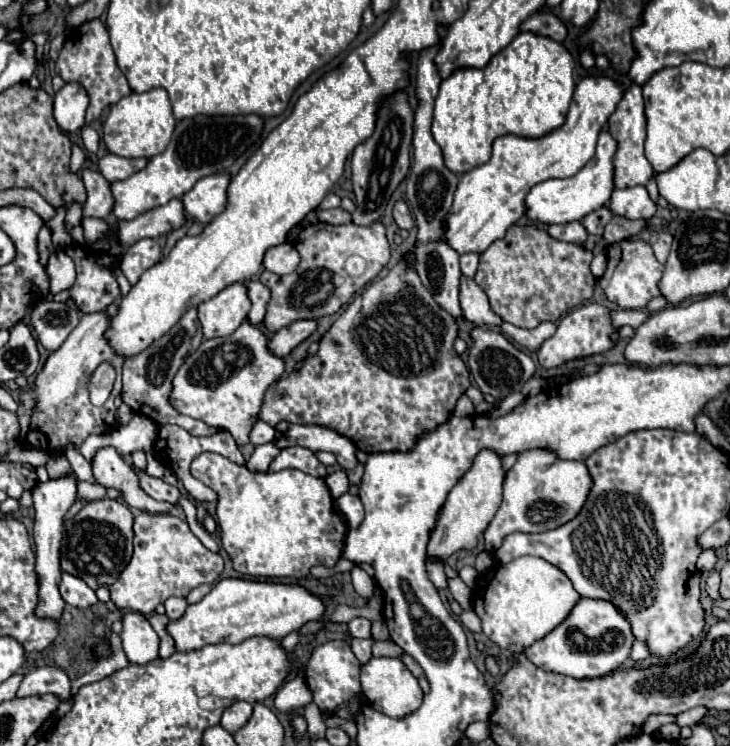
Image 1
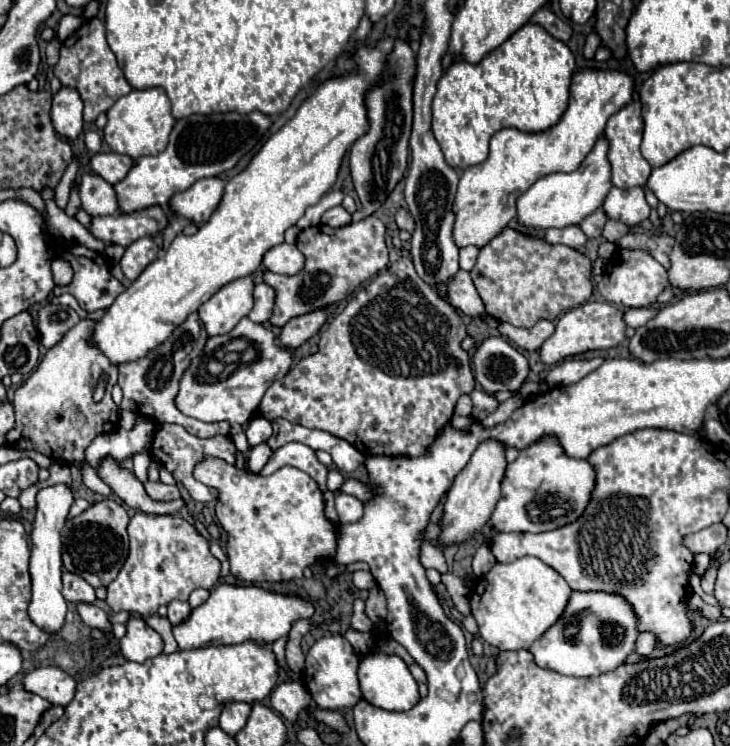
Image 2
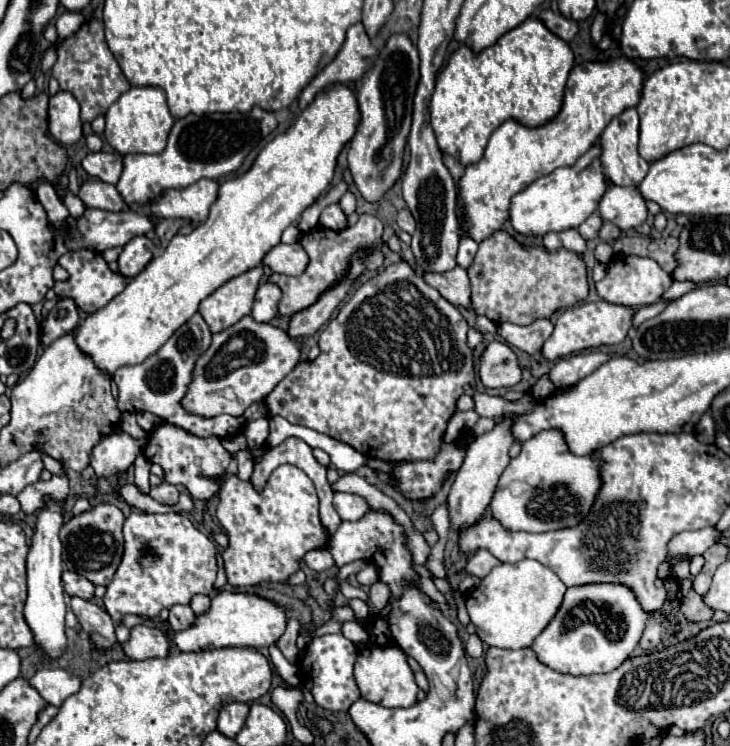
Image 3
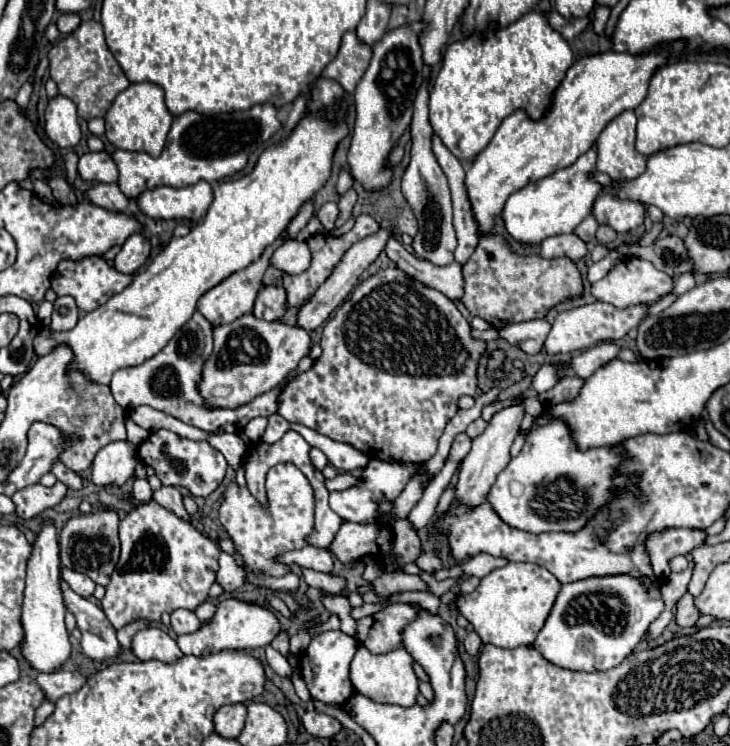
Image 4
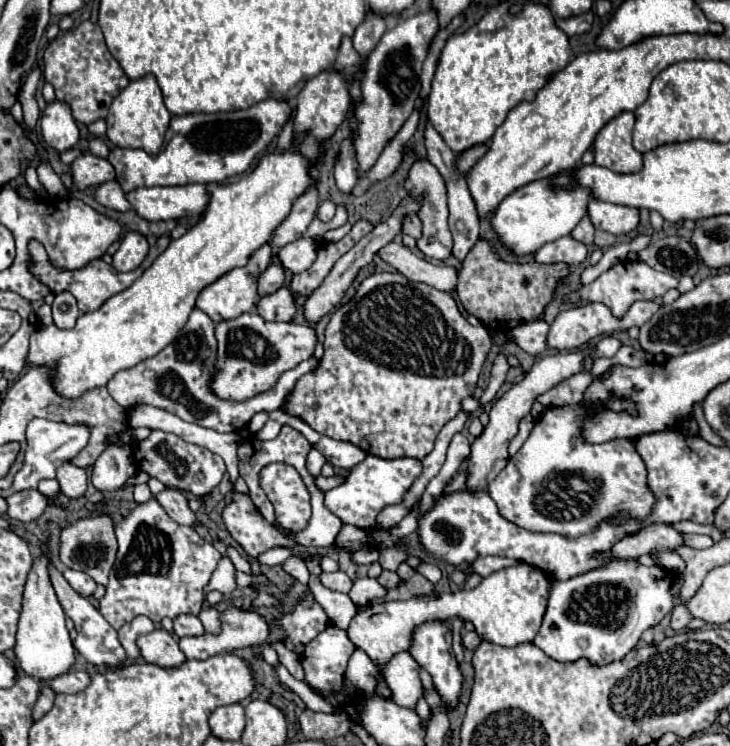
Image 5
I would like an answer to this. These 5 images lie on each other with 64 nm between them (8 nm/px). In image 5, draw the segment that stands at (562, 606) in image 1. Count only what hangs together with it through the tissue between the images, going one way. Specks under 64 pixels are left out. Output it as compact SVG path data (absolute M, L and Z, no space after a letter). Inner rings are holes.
M518 564L510 568L502 568L486 578L474 590L460 590L450 594L428 594L422 598L410 598L402 602L386 602L372 604L368 610L358 612L350 624L348 638L362 648L374 662L388 662L396 652L410 648L412 630L426 620L448 620L458 616L474 624L478 636L482 640L494 642L498 646L518 646L524 642L532 642L540 630L542 618L548 608L548 596L552 590L552 578L536 566Z

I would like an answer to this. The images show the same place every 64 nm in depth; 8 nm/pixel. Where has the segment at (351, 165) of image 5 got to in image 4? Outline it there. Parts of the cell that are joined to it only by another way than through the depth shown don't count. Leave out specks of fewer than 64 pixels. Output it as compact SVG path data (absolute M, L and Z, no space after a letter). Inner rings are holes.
M344 168L344 170L340 172L338 184L336 184L336 192L342 196L346 190L350 190L350 188L352 188L352 182L354 182L354 178L352 178L350 170L348 170L348 168Z

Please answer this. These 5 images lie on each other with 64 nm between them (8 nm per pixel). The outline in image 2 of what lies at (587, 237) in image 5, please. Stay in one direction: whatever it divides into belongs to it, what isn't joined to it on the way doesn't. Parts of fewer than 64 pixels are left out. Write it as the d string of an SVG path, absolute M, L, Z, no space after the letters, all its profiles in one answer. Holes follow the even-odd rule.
M598 208L596 212L592 212L588 218L584 218L584 220L580 222L580 228L584 230L584 234L586 234L588 238L598 238L598 236L602 234L602 228L604 228L606 220L608 220L606 212L604 212L602 208Z

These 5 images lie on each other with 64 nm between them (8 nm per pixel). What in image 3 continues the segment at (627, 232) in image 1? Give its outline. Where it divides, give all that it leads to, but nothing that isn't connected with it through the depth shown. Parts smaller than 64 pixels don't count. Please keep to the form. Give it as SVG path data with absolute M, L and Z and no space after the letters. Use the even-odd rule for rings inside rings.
M604 222L602 230L600 230L600 238L606 242L614 242L620 234L622 234L622 230L618 226L614 226L612 222Z

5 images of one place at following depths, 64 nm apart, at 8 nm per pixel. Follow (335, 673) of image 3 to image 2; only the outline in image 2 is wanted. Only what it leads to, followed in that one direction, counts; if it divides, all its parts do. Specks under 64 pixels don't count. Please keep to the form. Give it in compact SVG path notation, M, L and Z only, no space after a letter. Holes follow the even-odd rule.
M324 636L306 654L306 668L302 680L310 688L310 694L320 708L324 710L350 708L362 700L362 692L358 686L358 664L360 656L354 654L350 642L346 642L344 636Z

